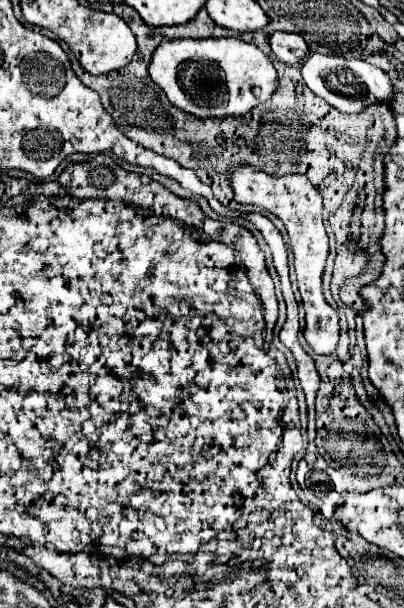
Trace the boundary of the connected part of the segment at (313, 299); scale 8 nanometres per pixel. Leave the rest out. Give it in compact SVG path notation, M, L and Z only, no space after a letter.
M249 164L231 168L229 182L235 192L235 196L233 196L235 202L261 206L261 208L269 210L271 214L275 214L285 224L287 234L291 238L297 282L299 282L299 292L301 292L303 308L305 308L303 336L315 354L333 354L337 348L337 342L339 342L339 316L325 302L323 288L321 288L321 276L325 270L325 260L329 256L329 240L327 240L327 234L323 228L323 218L321 218L321 210L323 210L321 194L303 174L295 172L295 174L287 174L287 176L271 176L265 170L257 170Z

